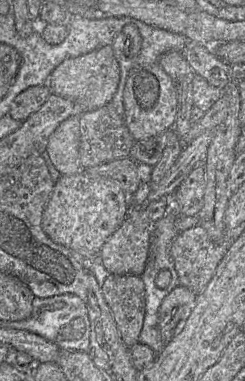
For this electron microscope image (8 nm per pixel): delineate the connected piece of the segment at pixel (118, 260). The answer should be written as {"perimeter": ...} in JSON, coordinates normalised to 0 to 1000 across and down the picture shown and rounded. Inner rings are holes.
{"perimeter":[[[531,535],[486,601],[429,638],[408,680],[449,722],[584,719],[612,675],[620,596],[596,556]]]}

